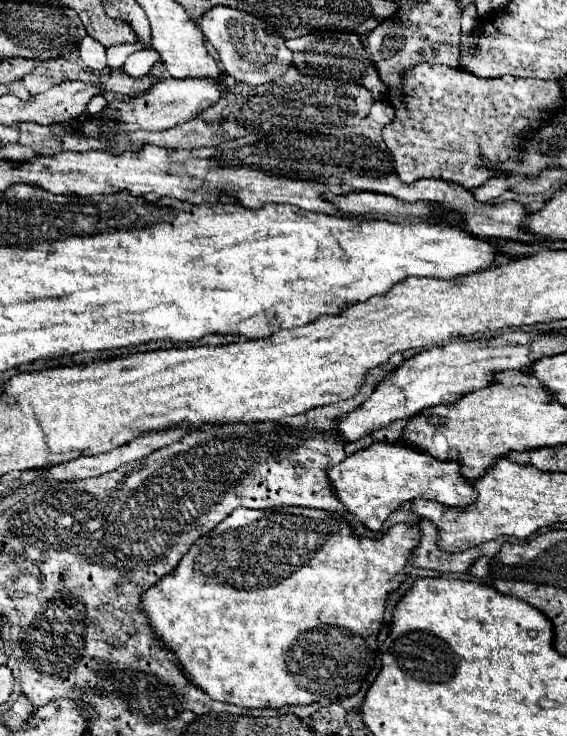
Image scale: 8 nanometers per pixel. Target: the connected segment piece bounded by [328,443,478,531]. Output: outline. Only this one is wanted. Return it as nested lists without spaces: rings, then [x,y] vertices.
[[[374,443],[332,467],[328,477],[342,505],[370,531],[382,531],[388,515],[412,499],[430,499],[448,507],[468,507],[478,499],[472,481],[460,475],[458,461],[440,461],[408,445]]]

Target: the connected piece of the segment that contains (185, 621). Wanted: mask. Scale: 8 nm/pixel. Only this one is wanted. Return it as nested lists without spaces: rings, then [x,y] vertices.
[[[278,507],[278,509],[258,509],[258,511],[236,509],[222,523],[218,523],[216,529],[200,537],[190,547],[190,551],[184,555],[184,559],[178,563],[172,575],[166,575],[156,587],[148,589],[142,595],[142,609],[146,611],[146,617],[150,619],[156,635],[170,651],[176,653],[182,667],[190,673],[192,681],[216,701],[224,701],[224,703],[232,703],[248,709],[266,709],[266,707],[278,709],[282,705],[310,705],[320,701],[320,695],[322,695],[322,701],[336,701],[338,697],[342,699],[358,693],[370,667],[374,665],[374,657],[378,653],[376,641],[384,619],[384,605],[388,601],[388,595],[394,589],[398,589],[400,573],[404,577],[408,567],[408,557],[418,545],[420,545],[420,529],[416,523],[400,523],[390,527],[386,535],[382,535],[380,539],[368,539],[368,537],[356,535],[352,525],[346,523],[342,515],[328,513],[322,509],[308,509],[308,507]]]

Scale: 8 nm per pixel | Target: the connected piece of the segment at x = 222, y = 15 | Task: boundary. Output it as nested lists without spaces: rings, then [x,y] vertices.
[[[214,7],[202,15],[202,21],[198,21],[198,25],[204,31],[204,37],[218,49],[224,73],[240,83],[260,85],[274,81],[292,65],[284,37],[280,37],[278,31],[270,25],[258,25],[258,19],[250,13],[238,13],[238,9],[234,7]]]

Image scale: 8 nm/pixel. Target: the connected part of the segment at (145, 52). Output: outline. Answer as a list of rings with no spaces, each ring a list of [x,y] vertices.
[[[142,49],[138,53],[132,53],[124,65],[124,71],[128,75],[134,75],[134,77],[144,77],[150,73],[150,69],[154,67],[154,63],[160,63],[160,55],[158,51],[152,51],[152,49]]]

